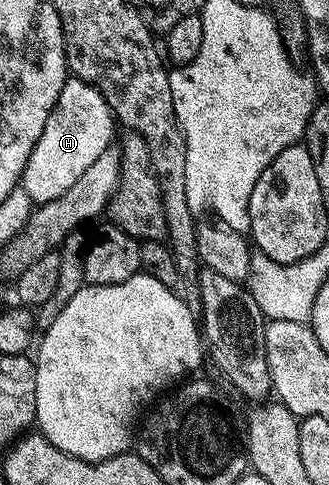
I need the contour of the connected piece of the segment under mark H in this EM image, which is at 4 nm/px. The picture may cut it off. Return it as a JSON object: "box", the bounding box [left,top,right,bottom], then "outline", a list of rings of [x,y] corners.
{"box":[22,77,113,204],"outline":[[[69,77],[62,92],[58,92],[58,100],[46,120],[46,128],[42,128],[42,136],[38,136],[38,144],[34,144],[24,169],[22,189],[29,200],[33,204],[58,200],[64,193],[70,192],[70,188],[79,186],[93,169],[91,166],[107,152],[108,145],[111,142],[113,145],[112,121],[112,109],[100,91],[81,78]]]}

